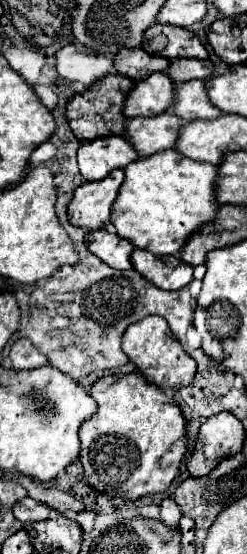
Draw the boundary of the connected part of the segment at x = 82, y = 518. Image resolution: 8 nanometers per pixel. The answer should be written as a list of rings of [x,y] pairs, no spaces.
[[[79,511],[79,513],[75,513],[75,519],[77,519],[77,523],[81,525],[81,529],[83,529],[85,533],[91,533],[91,529],[93,529],[93,521],[95,521],[95,513]]]

